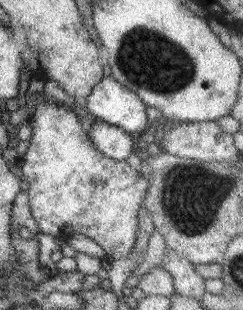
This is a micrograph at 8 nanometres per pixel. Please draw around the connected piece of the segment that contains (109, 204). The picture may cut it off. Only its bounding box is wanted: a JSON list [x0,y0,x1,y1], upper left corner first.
[18,101,148,260]

